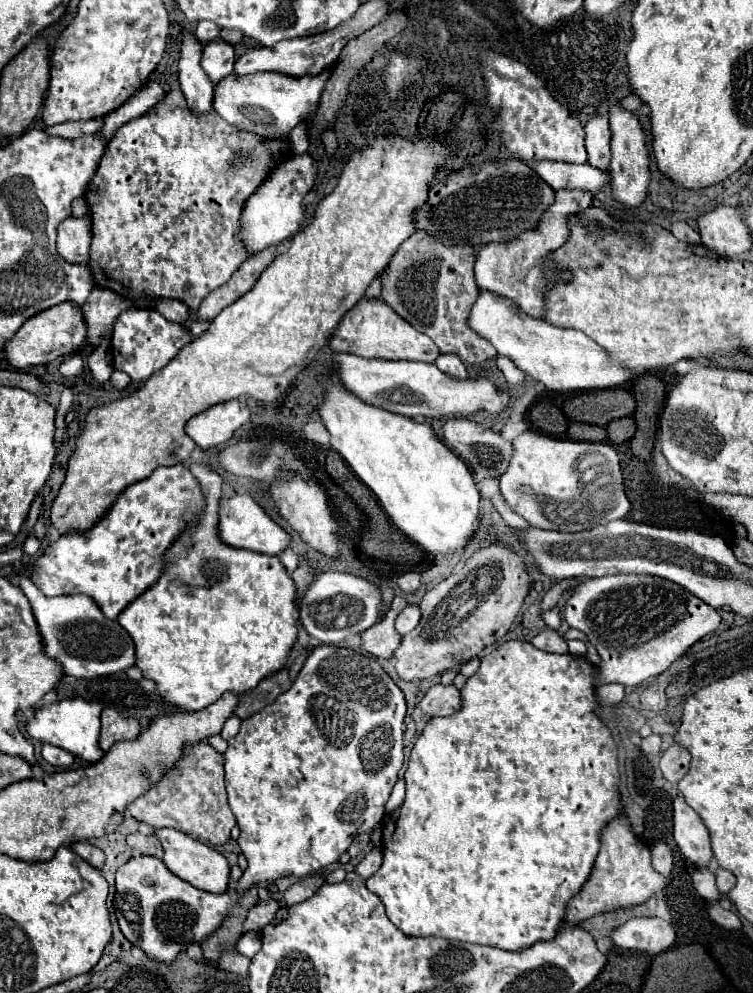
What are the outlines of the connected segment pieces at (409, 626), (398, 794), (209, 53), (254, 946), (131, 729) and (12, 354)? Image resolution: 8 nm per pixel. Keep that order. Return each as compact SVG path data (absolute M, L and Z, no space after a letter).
M407 605L407 607L397 615L397 619L395 619L395 629L397 629L401 635L405 635L405 633L413 631L413 629L419 625L419 621L421 621L421 609L419 609L419 605Z
M399 779L399 781L397 781L397 785L393 787L393 793L391 793L389 801L387 801L385 811L387 811L387 813L395 811L395 809L403 803L403 799L405 799L405 781L403 781L403 779Z
M215 39L215 41L205 43L201 65L213 83L221 81L225 75L229 75L233 71L235 47L223 39Z
M255 931L245 933L245 935L237 941L237 951L239 951L241 955L249 957L249 959L251 959L259 949L261 949L261 939L259 939L259 935L257 935Z
M103 709L99 747L107 753L119 741L133 741L141 733L141 723L135 717L125 717L115 709Z
M57 305L45 309L45 313L37 313L37 317L25 321L25 325L21 325L21 329L5 343L5 359L13 369L51 363L57 357L73 355L83 345L85 331L87 329L81 315L81 307L73 309L73 305Z

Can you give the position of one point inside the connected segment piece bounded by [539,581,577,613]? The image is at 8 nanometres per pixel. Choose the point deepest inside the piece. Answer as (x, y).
(552, 596)

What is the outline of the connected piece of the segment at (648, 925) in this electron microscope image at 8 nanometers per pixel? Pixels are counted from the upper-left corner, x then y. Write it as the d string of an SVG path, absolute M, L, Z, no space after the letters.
M651 917L651 919L631 919L611 935L611 941L619 949L643 951L649 955L659 955L675 943L675 931L671 923Z

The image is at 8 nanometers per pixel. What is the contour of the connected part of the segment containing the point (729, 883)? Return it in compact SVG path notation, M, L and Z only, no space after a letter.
M717 869L715 871L715 877L717 877L717 889L721 891L721 893L727 893L733 885L735 885L735 877L733 877L733 873L731 871L725 871L725 869Z

